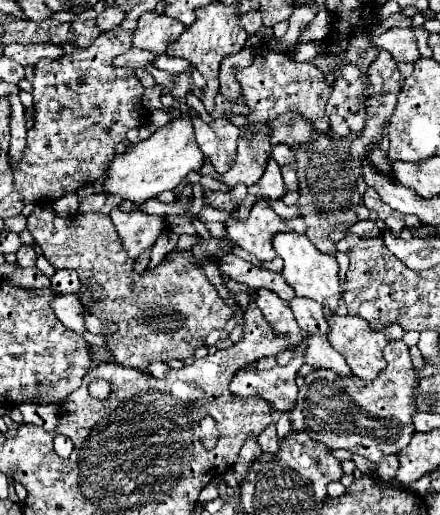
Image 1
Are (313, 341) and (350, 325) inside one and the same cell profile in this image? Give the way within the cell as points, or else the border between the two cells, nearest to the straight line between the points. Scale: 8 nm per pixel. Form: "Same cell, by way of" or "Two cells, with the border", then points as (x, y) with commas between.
Two cells, with the border (327, 336), (332, 348), (344, 356), (348, 366), (352, 369), (353, 375)

